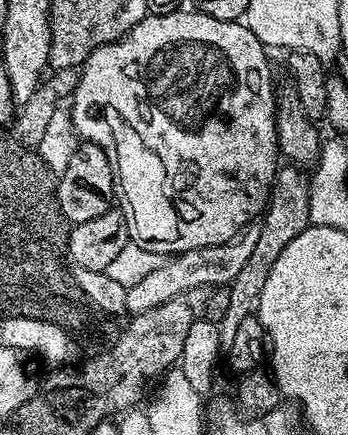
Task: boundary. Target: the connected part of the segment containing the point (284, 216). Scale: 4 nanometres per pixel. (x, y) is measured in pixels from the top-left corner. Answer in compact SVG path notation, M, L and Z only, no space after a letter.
M281 168L278 173L278 180L272 186L272 195L268 199L268 207L259 222L260 234L258 243L254 243L254 251L250 254L250 260L246 262L246 267L238 271L238 275L231 283L232 303L220 329L223 334L234 334L240 323L250 314L253 314L260 306L262 287L266 283L266 275L270 275L270 269L282 251L286 251L286 245L298 239L302 231L309 227L310 219L310 191L312 186L309 178L292 177L288 169Z

